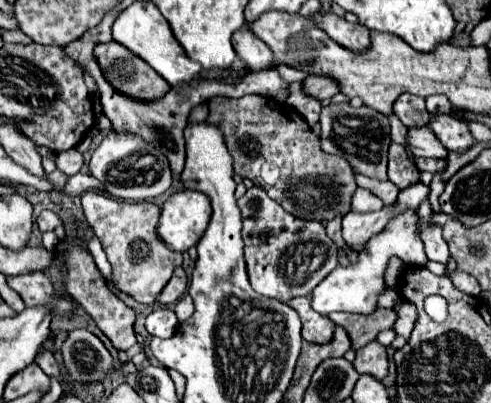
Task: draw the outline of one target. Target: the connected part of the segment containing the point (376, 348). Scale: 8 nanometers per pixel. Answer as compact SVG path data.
M378 341L368 343L366 347L356 351L356 359L352 365L360 375L372 375L374 379L382 381L388 375L386 347L382 347Z

